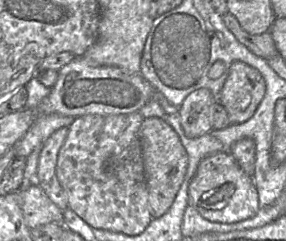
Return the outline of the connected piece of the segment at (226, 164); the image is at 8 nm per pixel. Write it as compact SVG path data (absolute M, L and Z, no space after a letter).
M217 152L200 161L189 184L188 195L189 205L211 222L240 222L252 218L260 209L254 180L244 172L230 152Z

